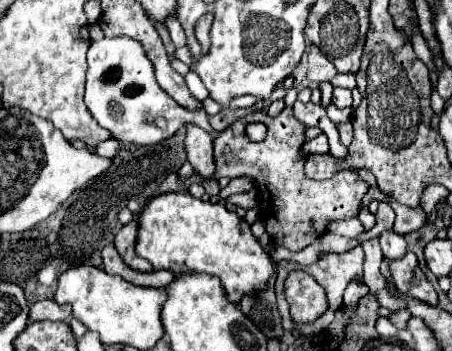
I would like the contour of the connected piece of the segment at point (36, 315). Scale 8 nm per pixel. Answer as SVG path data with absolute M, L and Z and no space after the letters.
M39 300L31 306L31 320L67 320L71 316L69 304L57 304L55 300Z

